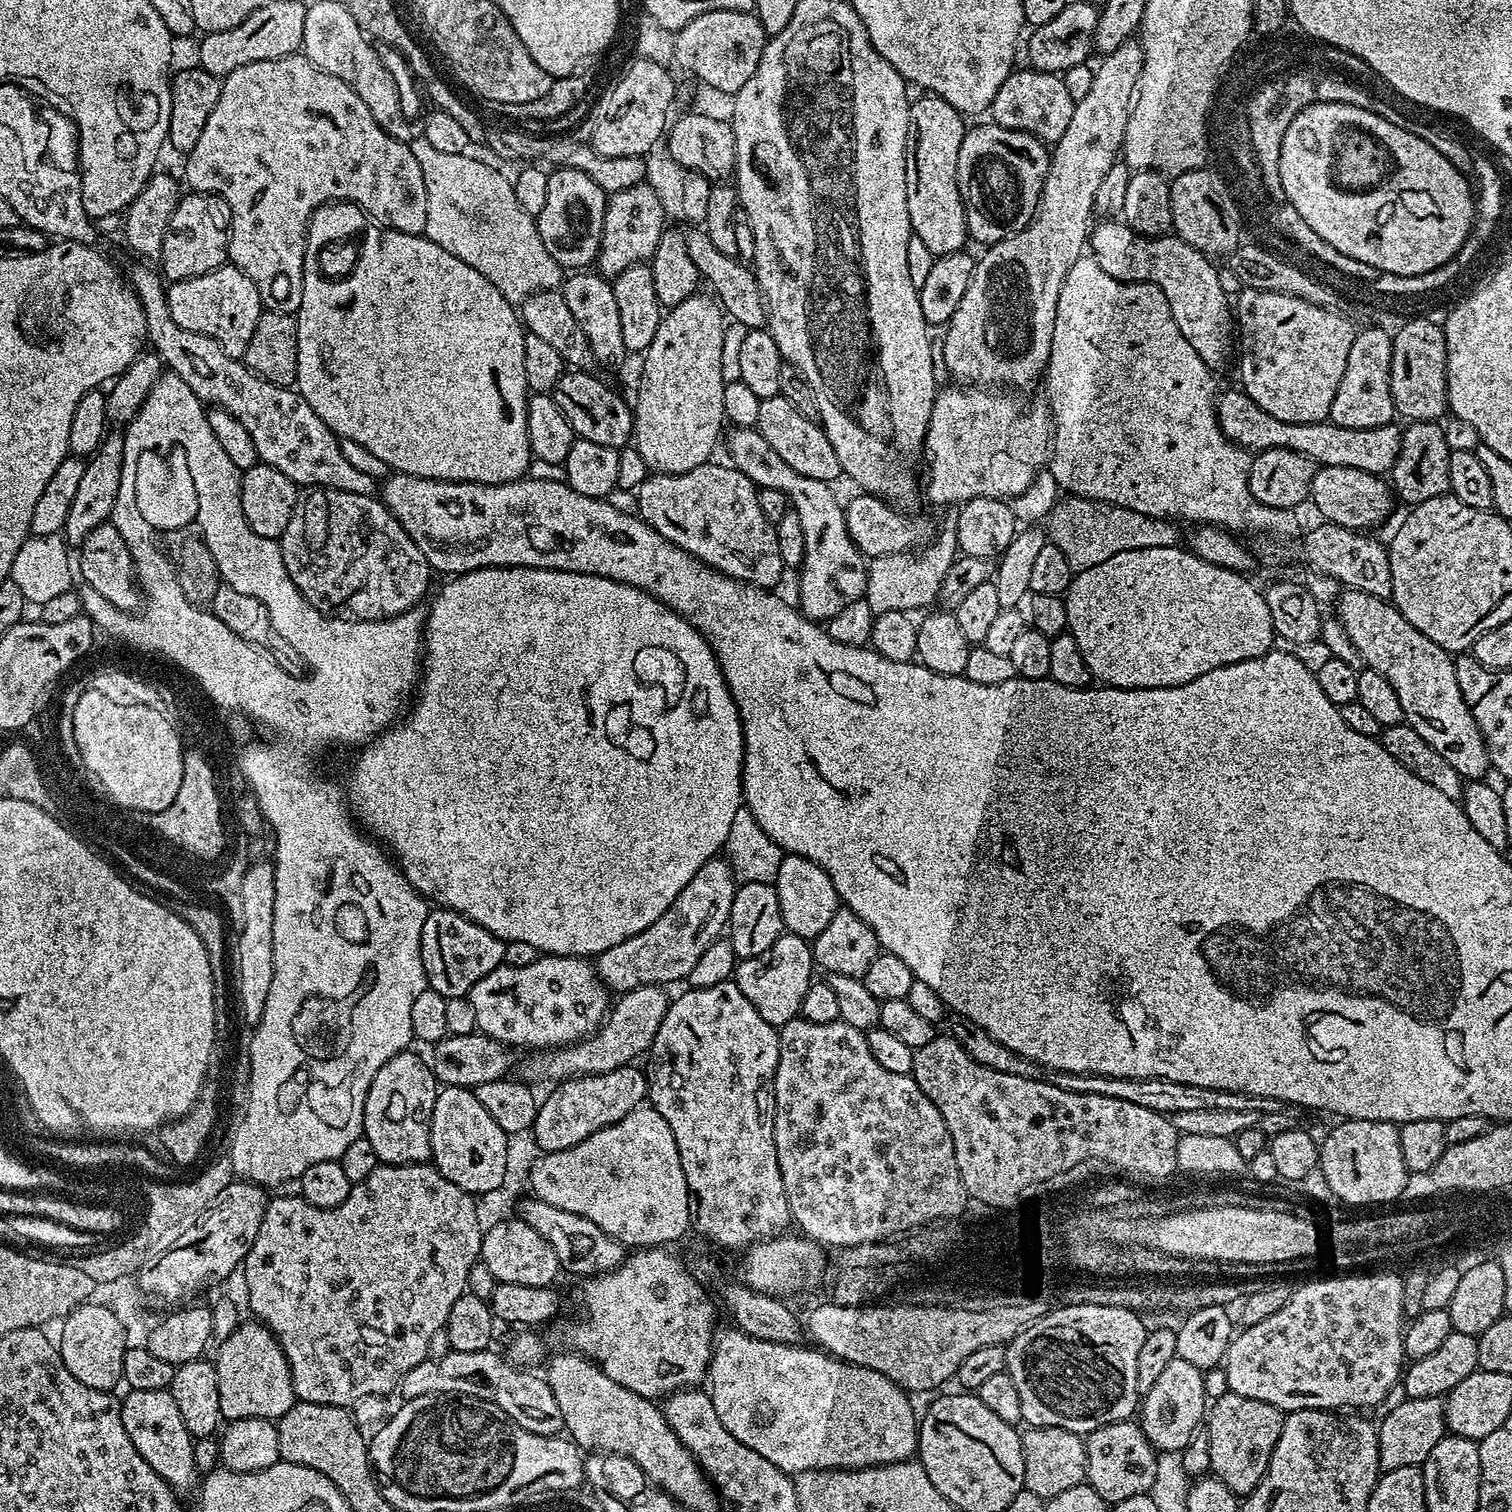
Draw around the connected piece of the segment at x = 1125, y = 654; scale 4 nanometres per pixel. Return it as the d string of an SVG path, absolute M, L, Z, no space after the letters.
M1183 547L1147 548L1146 550L1122 550L1122 554L1114 554L1114 558L1106 558L1106 562L1098 562L1098 566L1081 568L1072 577L1072 585L1064 596L1068 631L1072 633L1074 642L1078 642L1078 650L1082 650L1082 658L1088 667L1089 677L1096 676L1101 685L1110 688L1177 688L1186 682L1194 682L1194 678L1202 678L1202 674L1210 674L1210 670L1218 670L1234 662L1246 662L1250 658L1265 656L1273 651L1272 640L1277 639L1274 626L1270 622L1270 606L1266 606L1266 598L1261 589L1256 589L1248 581L1243 572L1226 570L1222 566L1214 566L1202 558L1198 558Z

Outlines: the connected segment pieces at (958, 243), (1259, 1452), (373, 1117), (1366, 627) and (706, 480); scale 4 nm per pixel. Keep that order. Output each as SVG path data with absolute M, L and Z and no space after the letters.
M926 94L908 106L906 210L910 214L912 235L922 238L935 257L959 252L970 240L956 177L958 150L965 131L965 117L938 95Z
M1229 1391L1211 1401L1206 1412L1211 1475L1222 1481L1237 1497L1243 1498L1253 1492L1266 1474L1270 1454L1278 1442L1278 1434L1282 1434L1284 1417L1285 1413L1266 1402L1242 1398Z
M405 1050L390 1058L366 1094L364 1107L364 1136L374 1146L380 1164L422 1164L432 1159L430 1150L430 1118L438 1081L429 1061L413 1050Z
M1353 588L1341 593L1340 605L1336 608L1337 614L1340 615L1340 624L1344 627L1353 650L1365 660L1363 663L1382 674L1382 678L1386 678L1386 682L1394 686L1394 694L1398 694L1398 702L1402 702L1404 723L1418 730L1418 734L1422 734L1422 738L1426 738L1426 742L1430 742L1430 746L1434 746L1434 750L1438 750L1438 754L1442 754L1442 758L1446 758L1446 762L1450 762L1450 766L1454 766L1454 770L1458 770L1458 774L1464 777L1465 781L1485 779L1489 775L1487 772L1490 772L1488 751L1478 730L1478 722L1474 722L1466 706L1466 698L1462 698L1456 665L1450 653L1442 646L1430 642L1426 634L1414 630L1414 626L1410 626L1410 622L1402 618L1396 605L1388 600Z
M709 462L682 474L650 474L635 491L636 511L640 519L662 534L662 538L709 564L723 576L733 576L735 580L752 584L755 588L775 589L775 584L786 575L786 569L778 550L776 526L768 521L766 514L762 514L762 506L758 506L757 481L746 478L746 474L727 463L716 463Z

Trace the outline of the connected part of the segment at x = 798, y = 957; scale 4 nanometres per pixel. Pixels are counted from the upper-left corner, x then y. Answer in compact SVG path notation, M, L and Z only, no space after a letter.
M785 931L784 935L770 946L770 950L758 954L754 958L739 961L734 973L734 982L750 1006L766 1018L774 1026L783 1026L786 1022L800 1016L802 998L806 998L806 990L814 979L814 961L812 959L812 946L794 933Z

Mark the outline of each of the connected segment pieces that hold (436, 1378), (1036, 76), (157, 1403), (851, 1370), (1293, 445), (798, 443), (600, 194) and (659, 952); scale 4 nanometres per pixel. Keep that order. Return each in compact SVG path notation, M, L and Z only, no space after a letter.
M495 1350L462 1354L449 1352L444 1358L423 1360L410 1374L400 1379L398 1392L404 1400L413 1400L426 1394L446 1394L452 1392L456 1396L473 1396L486 1402L494 1402L498 1410L510 1414L522 1430L530 1430L530 1434L539 1436L559 1436L564 1432L562 1409L554 1398L554 1390L550 1390L547 1379L543 1375L535 1376L535 1371L524 1366L514 1366L507 1355L499 1356Z
M1031 66L1014 70L1002 82L998 94L994 94L994 102L990 109L991 123L1037 136L1039 140L1054 142L1066 134L1066 126L1070 126L1070 118L1074 115L1077 100L1070 98L1066 90L1063 75L1054 72L1038 72Z
M138 1390L137 1392L129 1391L128 1397L123 1397L120 1413L122 1414L122 1426L126 1430L126 1434L130 1434L130 1442L134 1442L134 1450L138 1450L138 1454L142 1454L142 1458L146 1458L146 1462L150 1462L150 1466L154 1466L154 1470L163 1478L165 1482L176 1489L177 1493L184 1494L187 1488L195 1489L198 1484L198 1476L196 1480L196 1448L194 1445L194 1437L190 1434L190 1430L186 1430L186 1422L182 1422L182 1414L178 1410L178 1402L174 1402L171 1391L168 1390Z
M735 1326L728 1328L717 1327L712 1338L712 1360L708 1363L707 1387L714 1402L714 1410L718 1410L718 1418L742 1446L750 1446L757 1454L762 1454L766 1462L774 1462L784 1472L799 1474L817 1470L855 1470L858 1468L877 1468L879 1464L897 1464L903 1460L911 1460L917 1455L920 1443L920 1429L918 1427L918 1412L912 1409L909 1393L890 1382L886 1374L878 1374L878 1370L863 1368L857 1364L848 1364L844 1360L828 1355L827 1352L815 1347L801 1346L800 1344L779 1344L768 1342L762 1338L754 1338Z
M1243 390L1219 393L1216 402L1216 417L1228 440L1241 448L1265 452L1268 448L1294 450L1310 458L1317 466L1350 466L1350 470L1366 470L1366 474L1384 476L1391 473L1400 449L1399 423L1374 426L1366 430L1354 430L1338 426L1328 420L1322 422L1282 422L1274 414L1266 414Z
M781 394L760 401L754 425L756 431L762 434L762 438L766 438L766 442L770 442L770 447L785 460L790 470L798 470L798 474L806 474L806 478L835 481L835 476L839 477L841 470L834 446L830 446L830 438L826 438L824 429L815 419L807 420L786 396Z
M560 166L557 172L549 171L548 181L550 187L546 193L546 206L542 210L542 214L535 217L538 234L544 239L546 250L550 250L550 254L560 263L561 268L565 270L587 269L589 266L595 265L596 256L600 252L606 194L600 189L598 182L594 182L594 178L590 178L590 174L567 166Z
M727 859L707 860L702 870L686 882L682 894L670 902L670 910L658 922L650 922L642 934L634 934L634 938L626 938L626 942L618 942L618 946L610 946L610 950L595 957L596 973L604 987L609 993L623 994L636 987L669 986L675 980L687 981L690 970L698 966L706 946L714 939L712 928L716 934L727 929L737 887L737 878Z

